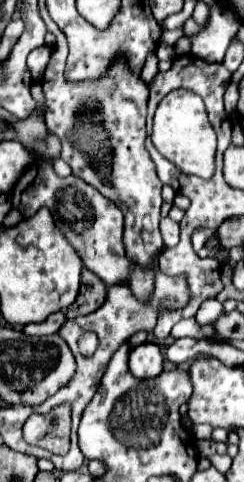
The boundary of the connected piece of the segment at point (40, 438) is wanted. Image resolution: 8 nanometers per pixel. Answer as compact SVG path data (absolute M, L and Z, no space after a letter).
M58 405L48 413L32 413L24 425L24 439L52 453L66 453L70 449L70 413L68 405Z

